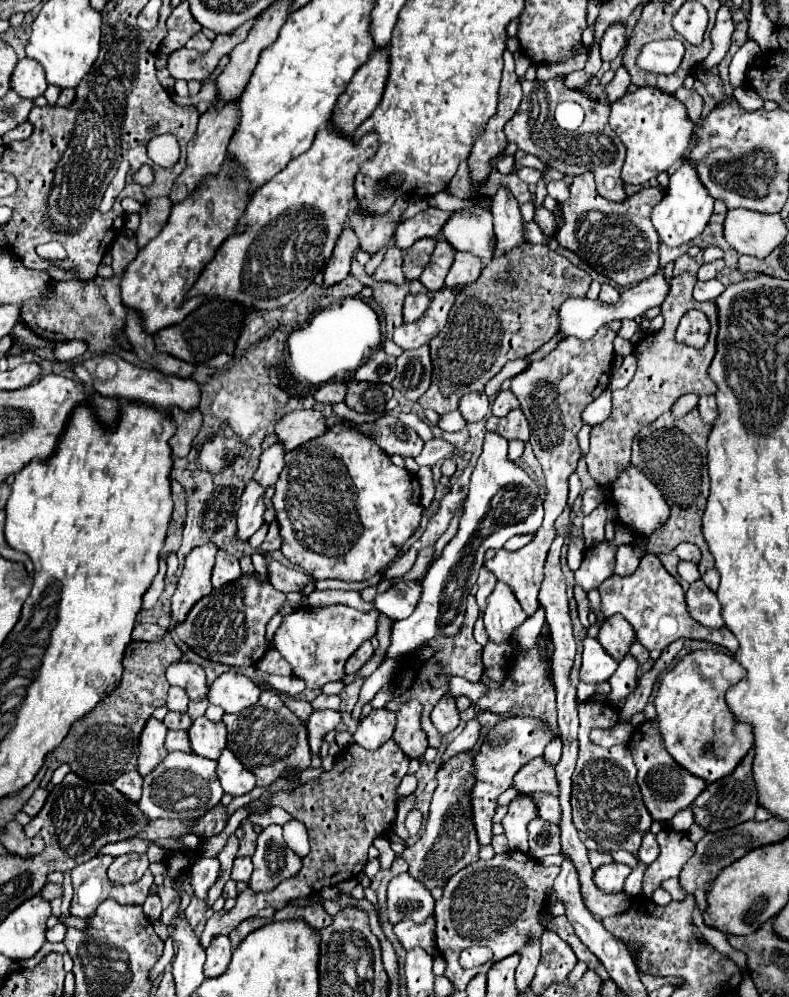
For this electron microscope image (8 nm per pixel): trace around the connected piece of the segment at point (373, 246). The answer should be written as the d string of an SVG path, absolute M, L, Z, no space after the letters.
M400 196L392 206L392 210L384 216L366 216L362 212L354 212L350 216L350 228L358 236L360 250L374 256L378 250L386 248L406 208L408 208L408 198Z

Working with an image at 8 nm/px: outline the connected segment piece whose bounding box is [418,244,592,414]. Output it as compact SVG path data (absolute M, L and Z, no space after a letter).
M524 244L522 248L514 248L514 252L506 252L502 256L494 256L488 266L482 270L482 276L476 284L470 284L456 298L446 328L430 342L430 356L434 364L432 384L426 394L418 400L424 408L432 408L438 414L446 414L458 408L458 400L462 394L472 390L484 390L486 382L494 378L508 360L526 358L534 350L538 350L544 342L548 342L558 332L558 312L566 298L586 298L586 292L592 284L592 278L586 270L576 268L550 250L548 246Z

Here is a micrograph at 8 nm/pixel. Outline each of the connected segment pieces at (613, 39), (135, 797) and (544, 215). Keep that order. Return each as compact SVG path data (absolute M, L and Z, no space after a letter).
M610 24L600 42L602 60L610 62L612 58L616 58L618 52L624 48L624 44L626 44L626 24Z
M136 770L128 772L128 774L122 774L114 782L114 788L118 788L118 792L122 792L130 802L138 802L140 794L142 794L142 778Z
M545 207L538 208L535 211L535 214L538 215L538 218L535 218L535 221L542 231L548 236L553 236L557 230L554 214Z

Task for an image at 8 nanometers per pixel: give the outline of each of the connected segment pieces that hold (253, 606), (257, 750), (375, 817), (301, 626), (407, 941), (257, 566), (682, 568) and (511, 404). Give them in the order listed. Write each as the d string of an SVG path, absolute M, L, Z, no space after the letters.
M242 576L236 582L212 590L208 596L204 596L190 610L186 620L176 626L176 634L190 650L206 660L248 668L254 666L270 648L266 640L266 624L280 610L284 600L286 594L274 590L268 582L260 582L256 576Z
M266 690L260 694L254 708L246 708L246 712L236 714L224 714L222 720L228 726L228 748L244 764L244 768L256 776L258 786L272 784L288 770L302 772L310 766L308 730L278 694Z
M388 740L384 746L380 746L374 752L360 748L358 744L352 744L350 748L342 750L330 772L320 774L320 778L310 780L292 792L274 794L266 802L266 808L280 806L292 818L306 824L310 834L310 846L312 846L310 854L302 860L300 872L278 884L272 892L252 894L250 890L244 890L238 894L236 906L232 910L214 912L208 918L206 928L200 936L202 946L208 948L212 938L220 934L230 934L240 922L254 918L258 910L266 906L280 910L296 898L308 898L320 892L324 886L338 884L336 882L338 874L340 874L340 882L348 878L356 878L368 862L368 846L372 846L372 840L378 834L384 834L392 828L392 822L396 818L396 804L394 804L396 788L400 780L406 776L408 764L410 760L396 746L394 740Z
M334 604L324 608L298 608L284 616L274 644L282 658L290 664L292 674L306 682L306 688L322 688L328 682L342 680L346 660L376 634L378 612L358 612L354 608Z
M430 916L426 922L422 924L414 924L412 920L402 920L394 926L394 932L396 936L400 938L402 946L406 950L412 950L416 946L424 948L430 956L438 956L438 950L436 950L436 940L434 940L434 916Z
M255 552L251 555L252 563L256 572L256 576L261 580L267 579L266 558L262 553Z
M680 562L678 572L680 572L680 576L682 576L686 582L690 582L690 584L702 578L702 576L700 576L700 572L696 570L696 564L692 564L692 562Z
M502 390L502 392L498 392L498 396L496 396L494 404L492 404L492 414L502 418L514 408L518 408L518 398L510 390Z

